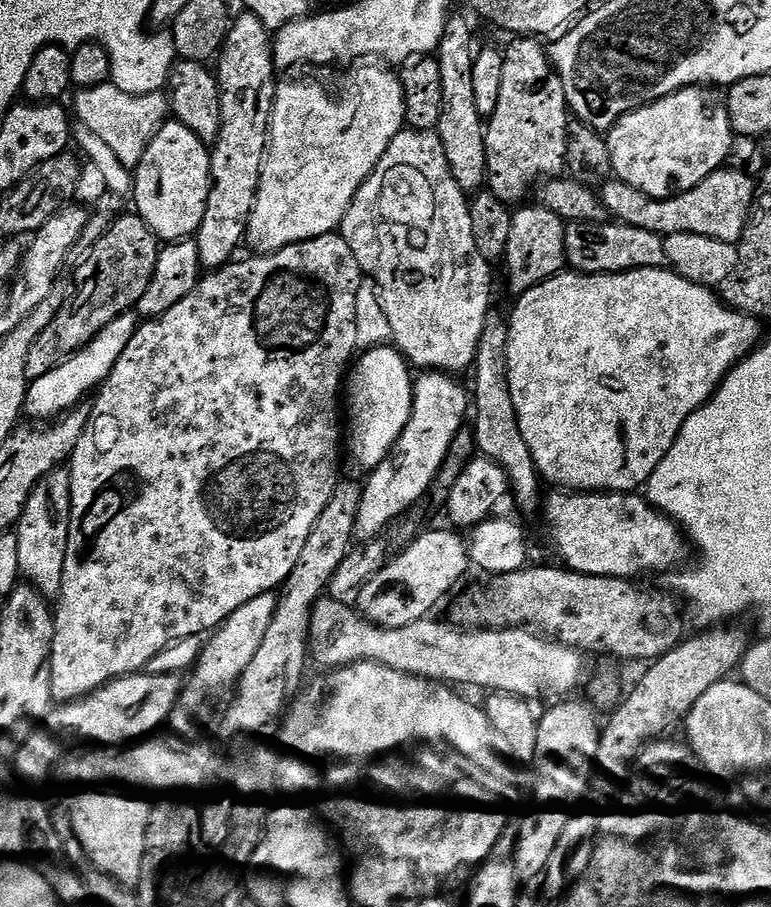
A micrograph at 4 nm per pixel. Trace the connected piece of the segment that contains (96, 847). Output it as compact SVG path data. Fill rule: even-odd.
M98 790L89 791L92 792L90 794L82 795L74 804L74 806L70 808L70 813L73 822L73 829L75 830L75 836L81 842L85 852L87 859L91 862L93 867L98 868L99 870L103 871L106 875L112 876L113 879L117 881L117 883L125 886L135 886L140 883L140 875L142 874L142 854L146 850L146 826L150 822L150 814L152 813L151 807L146 803L143 804L143 799L140 798L133 798L131 795L128 794L121 794L118 792L109 792L110 794L100 794Z

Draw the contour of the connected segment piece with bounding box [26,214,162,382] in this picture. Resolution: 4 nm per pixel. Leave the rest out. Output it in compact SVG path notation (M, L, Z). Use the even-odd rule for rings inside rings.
M129 214L117 215L111 226L98 238L93 248L89 248L80 269L76 272L76 289L65 299L58 310L54 322L34 338L30 346L30 355L26 358L26 378L31 382L42 378L50 370L54 370L64 360L82 350L90 341L114 318L123 312L131 312L136 304L146 294L146 286L154 278L154 270L158 262L161 241L146 226L142 217Z

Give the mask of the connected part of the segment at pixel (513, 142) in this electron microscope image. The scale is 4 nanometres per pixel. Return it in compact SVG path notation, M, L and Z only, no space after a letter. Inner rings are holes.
M531 36L509 40L512 41L502 48L504 61L498 106L494 106L494 114L487 117L484 141L488 159L487 187L505 204L516 206L531 190L532 183L534 188L541 178L559 176L565 171L570 109L549 49Z

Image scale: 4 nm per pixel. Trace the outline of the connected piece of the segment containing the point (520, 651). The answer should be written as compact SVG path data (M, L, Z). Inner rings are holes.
M331 598L317 600L312 608L308 626L310 652L320 664L329 664L335 670L345 664L356 664L359 660L374 660L384 666L390 666L399 672L411 676L423 676L426 680L443 682L449 686L456 684L477 684L480 688L492 688L493 693L518 696L529 702L536 702L539 696L564 698L576 687L583 685L584 676L583 651L560 644L527 626L523 628L462 628L447 619L432 620L425 618L410 622L408 626L383 628L381 624L371 624L351 603Z

